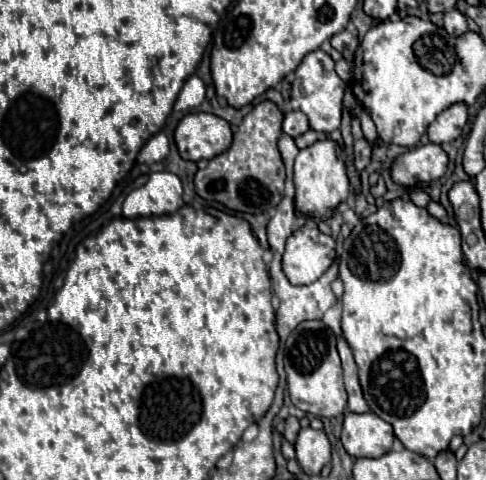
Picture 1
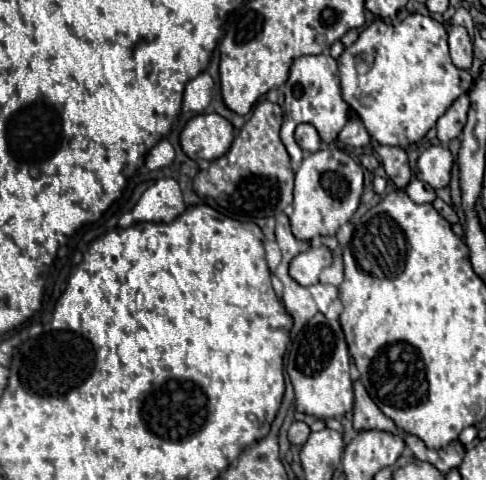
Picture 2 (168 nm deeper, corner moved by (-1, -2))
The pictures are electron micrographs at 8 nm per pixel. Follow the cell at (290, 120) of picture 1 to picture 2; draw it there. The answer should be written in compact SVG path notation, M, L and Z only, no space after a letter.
M300 124L296 128L296 140L298 140L300 148L306 152L316 152L322 148L322 140L312 124Z

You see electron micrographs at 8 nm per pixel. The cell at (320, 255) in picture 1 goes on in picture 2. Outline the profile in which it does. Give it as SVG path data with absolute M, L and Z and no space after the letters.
M310 246L306 252L300 252L298 256L292 258L290 262L290 276L294 282L298 282L300 286L312 286L318 282L318 276L322 272L322 268L332 264L332 252L326 246Z

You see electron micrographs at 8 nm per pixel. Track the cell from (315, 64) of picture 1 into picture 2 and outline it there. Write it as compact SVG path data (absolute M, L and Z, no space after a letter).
M318 54L318 56L300 56L294 60L290 68L290 78L286 82L286 110L284 110L284 122L280 130L280 138L290 154L292 166L298 168L302 162L302 148L294 140L294 128L302 122L312 124L324 144L332 144L336 140L336 134L342 130L342 126L348 120L348 104L342 98L342 88L340 88L340 76L338 76L338 66L332 56Z

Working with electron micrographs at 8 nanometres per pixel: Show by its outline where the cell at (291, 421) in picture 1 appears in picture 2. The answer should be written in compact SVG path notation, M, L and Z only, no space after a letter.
M292 422L290 430L288 430L288 440L290 440L290 444L302 446L302 444L308 440L308 436L310 436L308 424L304 424L304 422Z

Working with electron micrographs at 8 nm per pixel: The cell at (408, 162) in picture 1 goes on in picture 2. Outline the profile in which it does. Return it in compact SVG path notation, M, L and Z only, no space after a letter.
M430 146L418 158L418 172L422 172L422 182L432 188L444 188L450 182L452 154L444 146Z

